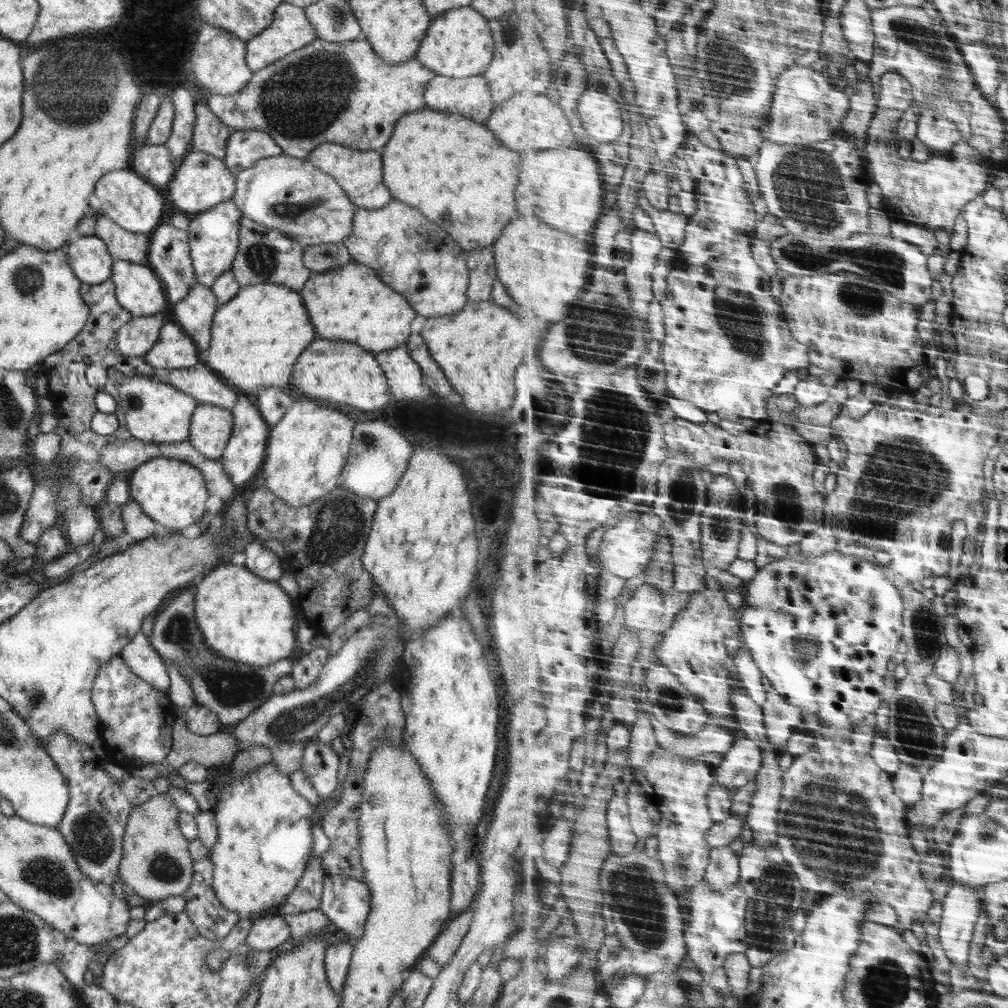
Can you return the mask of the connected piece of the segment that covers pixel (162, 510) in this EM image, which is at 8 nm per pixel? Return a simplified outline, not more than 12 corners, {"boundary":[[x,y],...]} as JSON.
{"boundary":[[160,456],[127,474],[163,530],[199,523],[209,496],[194,465]]}

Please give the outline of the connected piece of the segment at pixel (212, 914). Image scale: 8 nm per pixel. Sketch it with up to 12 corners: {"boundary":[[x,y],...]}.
{"boundary":[[209,858],[194,861],[185,913],[198,932],[223,939],[242,919],[212,888]]}

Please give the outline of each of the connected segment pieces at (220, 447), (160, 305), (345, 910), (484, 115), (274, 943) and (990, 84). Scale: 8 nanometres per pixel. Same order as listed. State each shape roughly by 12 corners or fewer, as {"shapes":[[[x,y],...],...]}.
{"shapes":[[[198,403],[188,441],[219,459],[230,441],[231,411]],[[113,259],[120,307],[150,316],[169,307],[148,265]],[[323,878],[320,910],[353,942],[370,910],[366,882]],[[434,75],[423,99],[436,112],[485,123],[494,110],[483,75]],[[281,914],[251,922],[246,942],[253,950],[279,951],[290,940]],[[966,44],[964,54],[990,96],[998,94],[1003,68],[994,50]]]}

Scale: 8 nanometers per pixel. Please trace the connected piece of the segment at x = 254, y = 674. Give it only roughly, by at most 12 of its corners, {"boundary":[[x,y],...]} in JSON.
{"boundary":[[194,595],[155,617],[150,645],[186,678],[196,704],[238,724],[291,675],[259,668],[204,643]]}

